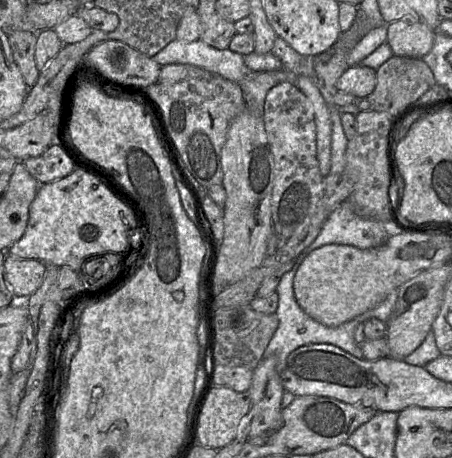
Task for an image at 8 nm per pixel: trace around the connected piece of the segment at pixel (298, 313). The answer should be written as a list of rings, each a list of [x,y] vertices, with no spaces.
[[[301,253],[295,260],[294,266],[283,274],[281,277],[275,292],[278,294],[278,306],[275,314],[278,317],[279,323],[277,330],[273,334],[269,344],[267,345],[263,358],[268,358],[269,356],[275,356],[277,358],[277,372],[280,373],[283,366],[286,363],[286,359],[289,354],[295,349],[308,345],[308,344],[320,344],[326,343],[337,346],[347,353],[353,355],[358,359],[364,358],[363,352],[354,340],[354,333],[359,325],[359,318],[364,315],[361,314],[350,321],[343,323],[338,327],[327,327],[323,324],[315,321],[310,316],[308,316],[297,303],[294,291],[293,291],[293,279],[302,262],[305,258],[305,253]]]

